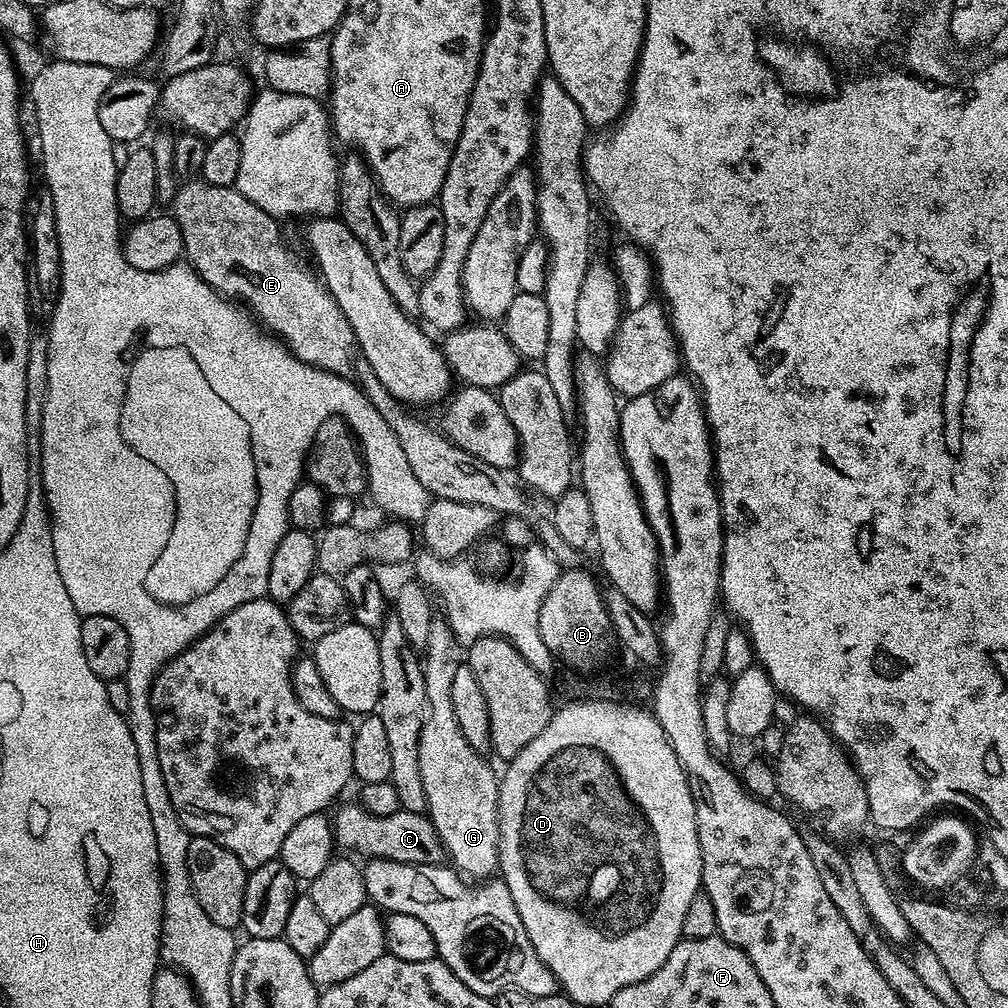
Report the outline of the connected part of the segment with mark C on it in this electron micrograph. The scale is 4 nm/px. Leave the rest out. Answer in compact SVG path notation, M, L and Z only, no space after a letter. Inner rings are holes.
M359 803L344 804L334 815L334 840L337 845L345 848L345 853L355 854L357 857L371 858L373 860L393 860L403 864L438 864L445 859L446 849L444 841L440 839L438 830L434 830L432 821L424 812L399 811L385 816L370 814Z

